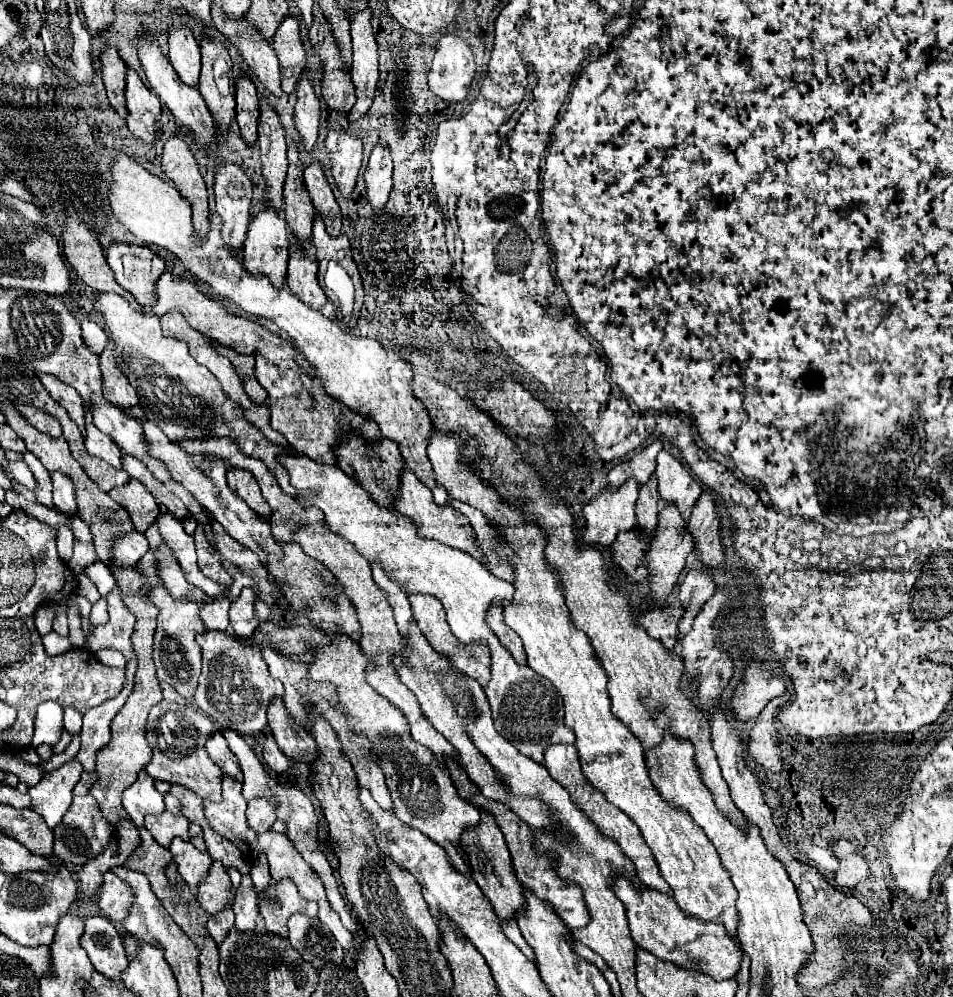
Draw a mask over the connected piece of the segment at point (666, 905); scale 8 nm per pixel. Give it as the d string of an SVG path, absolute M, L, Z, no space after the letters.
M625 877L615 879L613 891L627 909L631 935L641 949L647 949L655 957L675 963L677 967L687 967L711 975L717 981L731 979L739 973L743 949L739 947L737 937L729 935L721 923L703 921L695 919L693 915L687 915L685 911L679 909L673 897L659 893L655 889L641 887L641 893L637 895L635 887Z

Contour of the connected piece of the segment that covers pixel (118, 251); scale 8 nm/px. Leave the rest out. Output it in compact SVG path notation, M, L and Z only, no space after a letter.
M113 241L107 249L107 263L115 281L127 289L141 307L155 305L155 283L167 269L163 257L149 247Z

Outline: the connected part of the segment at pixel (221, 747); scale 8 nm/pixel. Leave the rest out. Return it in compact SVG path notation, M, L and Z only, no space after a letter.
M215 733L215 735L205 743L205 749L207 749L211 761L221 767L223 775L227 775L227 777L231 777L231 779L237 779L237 781L243 779L241 769L239 769L239 763L237 763L237 759L235 759L235 755L229 751L227 741L223 739L221 733Z

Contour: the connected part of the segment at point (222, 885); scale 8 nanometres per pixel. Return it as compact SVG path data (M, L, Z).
M213 861L213 865L207 871L207 877L197 887L197 903L209 915L215 915L215 913L219 913L227 905L229 889L231 889L229 873L225 871L223 863Z

